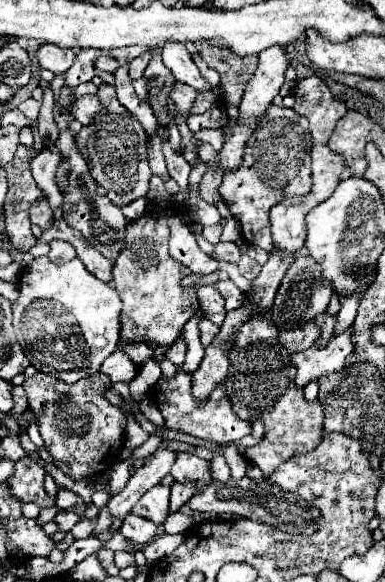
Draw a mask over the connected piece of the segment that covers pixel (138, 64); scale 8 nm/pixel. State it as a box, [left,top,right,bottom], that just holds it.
[129,52,153,80]

